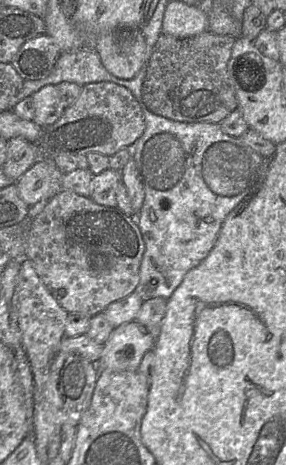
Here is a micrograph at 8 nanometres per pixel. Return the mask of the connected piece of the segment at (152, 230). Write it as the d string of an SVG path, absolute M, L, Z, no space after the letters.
M144 65L137 75L129 80L121 79L108 81L114 84L123 86L127 88L139 102L141 109L143 111L144 120L145 120L145 130L141 137L137 139L128 149L130 157L134 160L138 178L144 188L145 197L142 208L139 214L136 216L137 224L140 228L144 243L145 243L145 252L142 257L142 261L139 268L139 283L133 293L136 293L143 302L155 298L162 297L168 299L174 290L181 284L186 273L192 268L199 265L209 254L213 248L221 226L226 218L226 216L243 200L250 196L255 190L258 184L258 169L262 166L263 157L247 146L239 138L229 136L224 133L219 124L216 123L185 123L174 121L163 116L156 115L152 113L146 105L143 103L142 99L142 84L144 82L147 72L147 67Z

